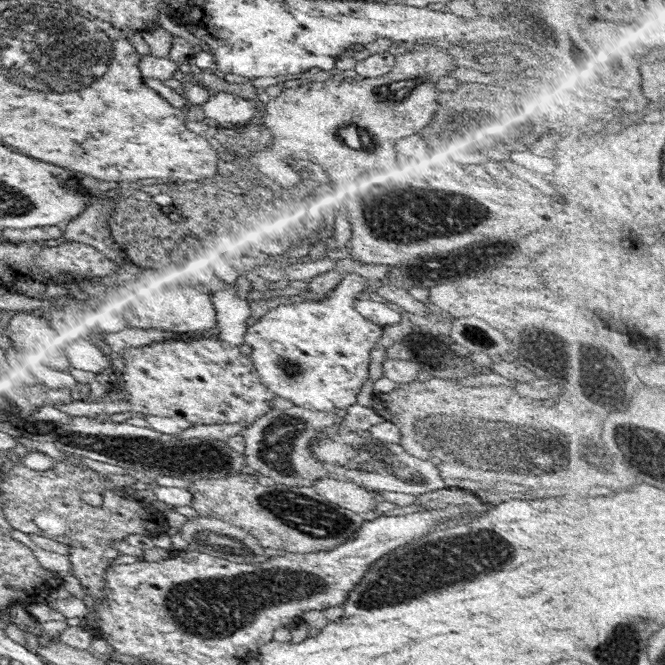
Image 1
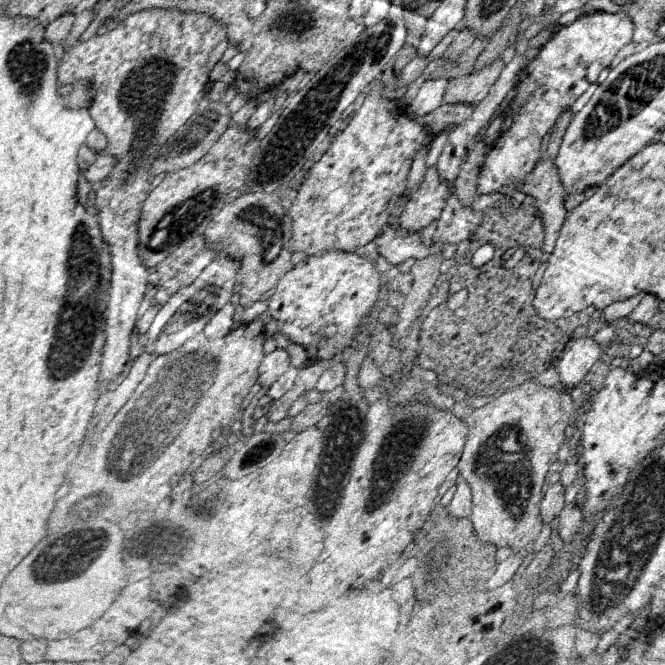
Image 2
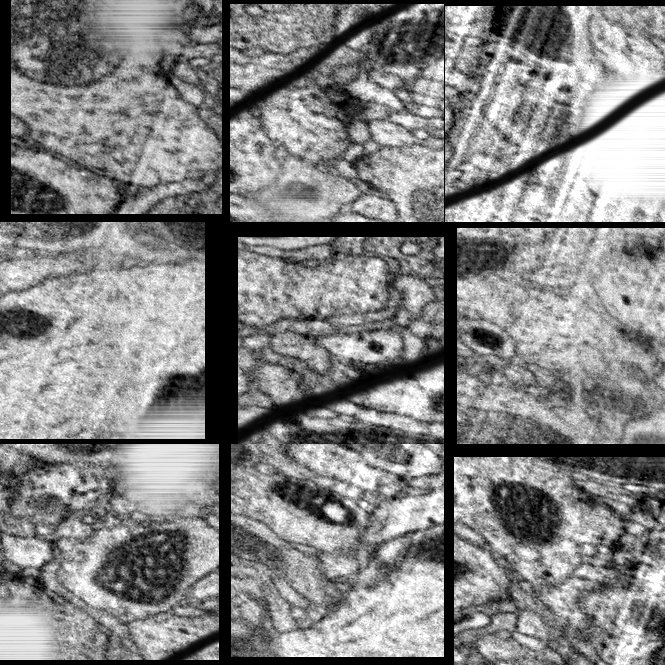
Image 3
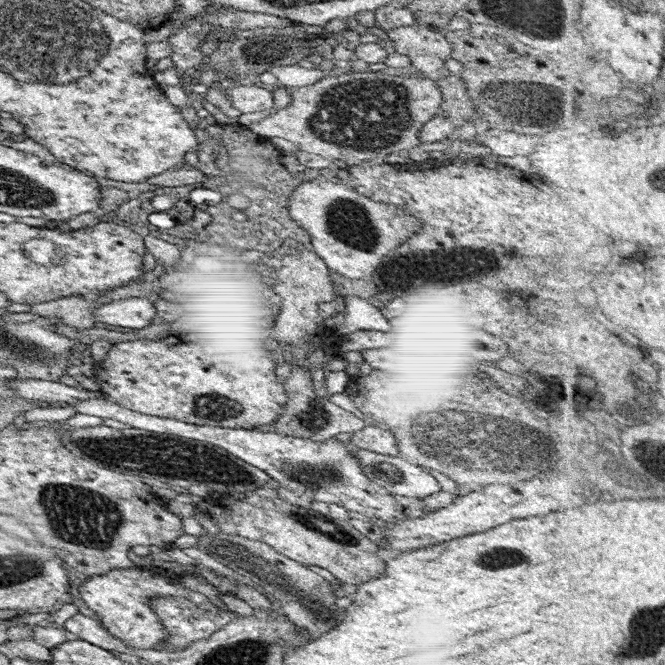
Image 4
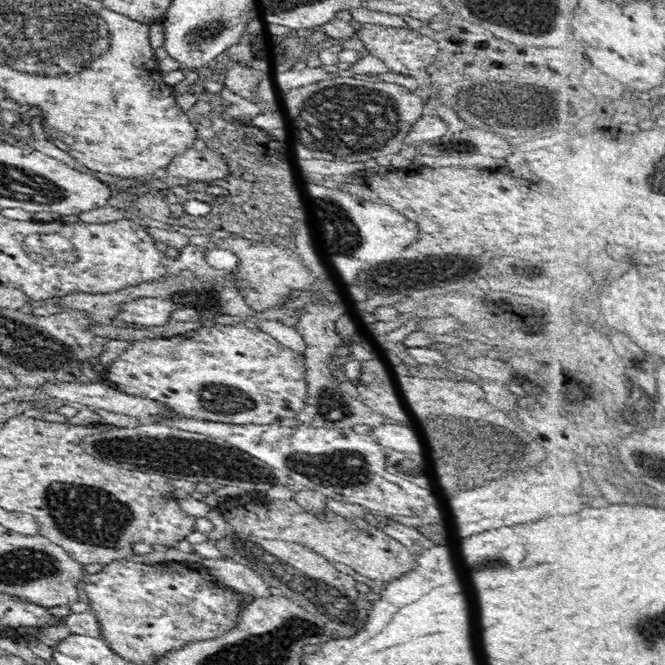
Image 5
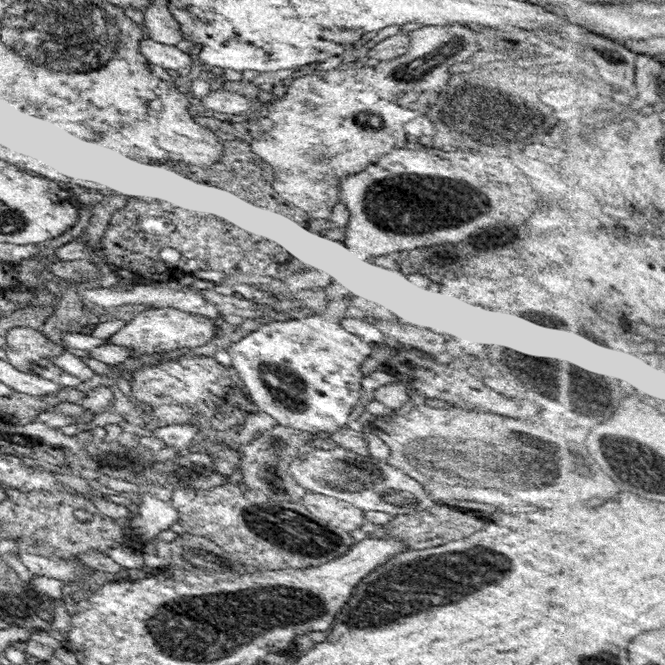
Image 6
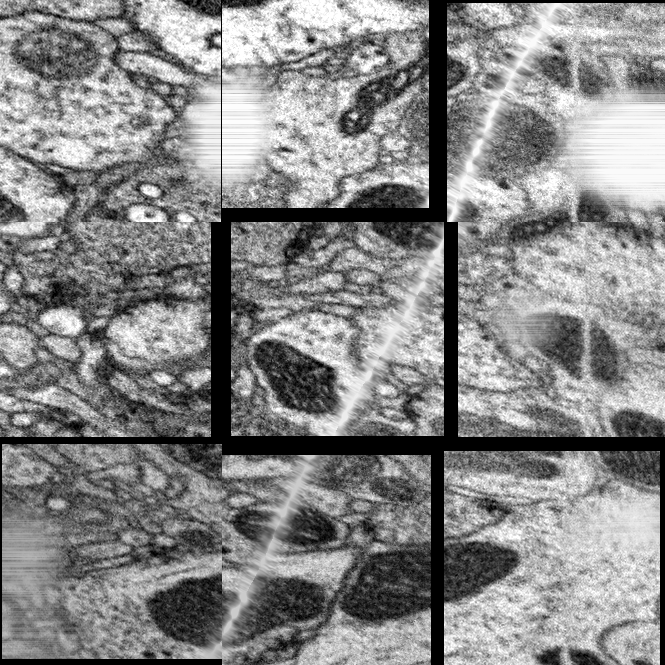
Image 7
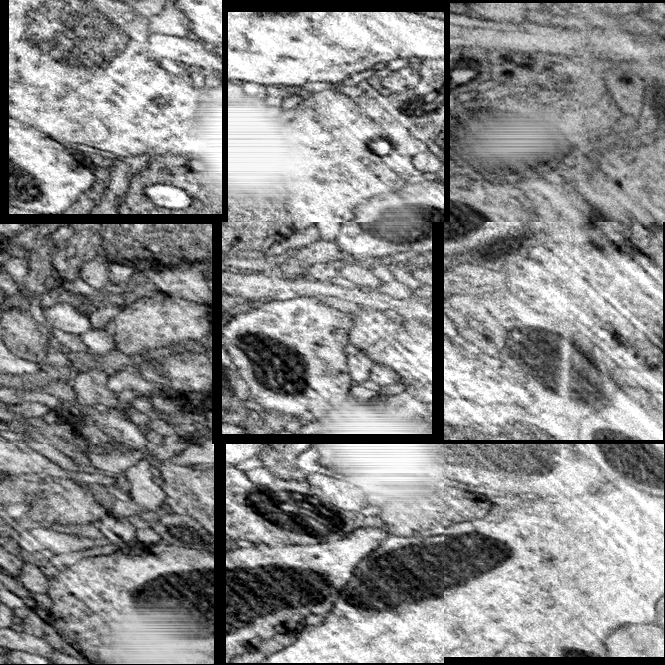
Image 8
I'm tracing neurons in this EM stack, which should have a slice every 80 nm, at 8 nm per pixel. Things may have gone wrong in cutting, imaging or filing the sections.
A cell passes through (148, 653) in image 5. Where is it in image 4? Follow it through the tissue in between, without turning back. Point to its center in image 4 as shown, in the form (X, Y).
(120, 599)

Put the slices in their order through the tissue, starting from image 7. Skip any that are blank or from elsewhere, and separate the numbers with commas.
7, 8, 6, 1, 2, 3, 4, 5

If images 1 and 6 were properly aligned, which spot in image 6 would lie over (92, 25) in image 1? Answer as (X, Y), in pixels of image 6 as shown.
(102, 8)

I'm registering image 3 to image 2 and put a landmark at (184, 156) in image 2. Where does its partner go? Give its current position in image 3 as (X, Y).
(252, 530)

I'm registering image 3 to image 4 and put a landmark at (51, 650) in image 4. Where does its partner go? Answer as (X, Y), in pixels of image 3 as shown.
(499, 653)

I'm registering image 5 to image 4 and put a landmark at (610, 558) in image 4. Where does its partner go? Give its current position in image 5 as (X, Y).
(601, 561)

